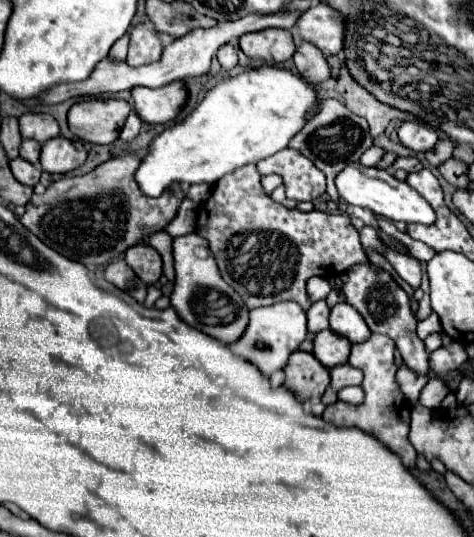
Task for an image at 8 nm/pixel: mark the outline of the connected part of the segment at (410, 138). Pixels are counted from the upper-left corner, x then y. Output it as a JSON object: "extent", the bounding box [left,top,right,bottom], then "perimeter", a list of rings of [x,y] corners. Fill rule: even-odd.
{"extent":[397,120,439,152],"perimeter":[[[405,120],[405,122],[399,126],[397,134],[399,134],[399,140],[401,140],[407,148],[411,148],[411,150],[415,150],[415,152],[431,150],[431,148],[435,146],[437,138],[439,138],[433,128],[421,124],[421,122],[413,122],[413,120]]]}

